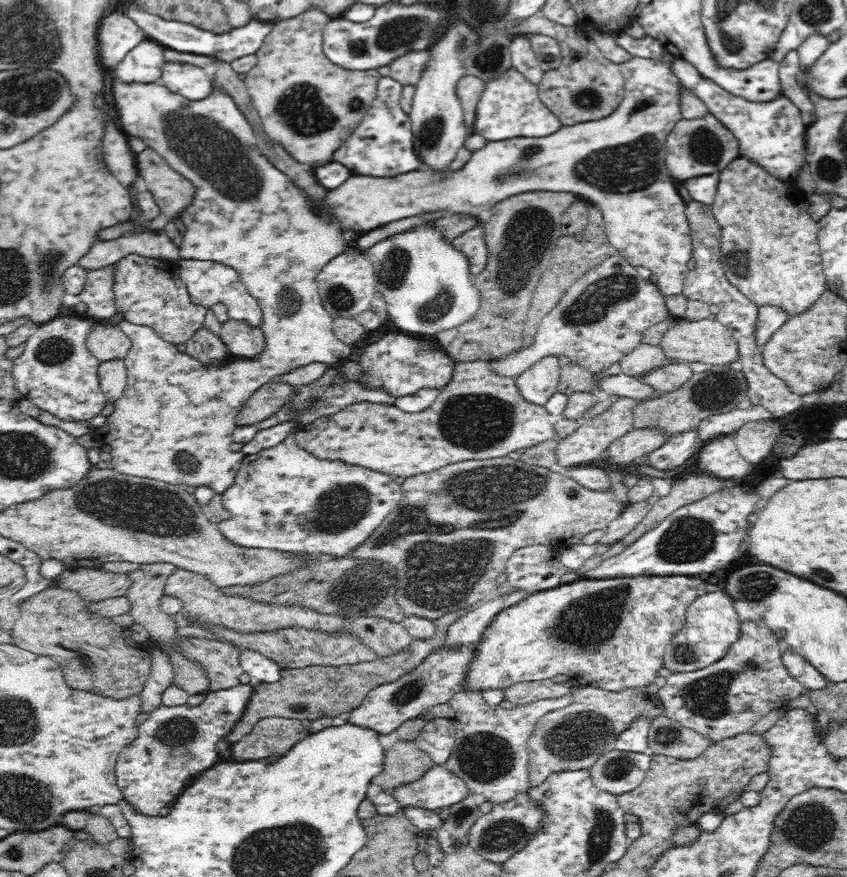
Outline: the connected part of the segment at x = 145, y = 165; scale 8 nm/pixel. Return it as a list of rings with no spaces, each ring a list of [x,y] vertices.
[[[148,148],[135,157],[143,187],[153,194],[161,210],[158,218],[149,222],[149,228],[151,231],[163,229],[193,203],[195,188],[190,180],[174,172],[154,150]]]

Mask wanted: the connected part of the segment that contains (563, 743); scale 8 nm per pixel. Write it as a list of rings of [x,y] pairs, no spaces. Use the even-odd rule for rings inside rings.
[[[654,683],[619,692],[609,692],[592,686],[571,688],[572,704],[542,716],[534,733],[527,740],[530,786],[540,786],[552,773],[574,769],[589,770],[606,752],[615,750],[617,736],[628,730],[636,720],[647,718],[652,722],[665,716],[664,706],[658,699],[658,689]]]

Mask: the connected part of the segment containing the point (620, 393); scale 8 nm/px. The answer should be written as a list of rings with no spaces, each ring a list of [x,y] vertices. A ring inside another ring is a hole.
[[[624,373],[606,376],[599,380],[598,384],[599,390],[618,397],[630,397],[639,401],[658,397],[657,391],[649,384],[644,384],[636,377],[631,377]]]

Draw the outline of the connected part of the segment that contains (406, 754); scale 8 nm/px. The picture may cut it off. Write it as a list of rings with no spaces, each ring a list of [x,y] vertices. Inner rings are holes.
[[[399,740],[385,752],[384,767],[374,778],[384,791],[418,780],[436,764],[413,741]]]

